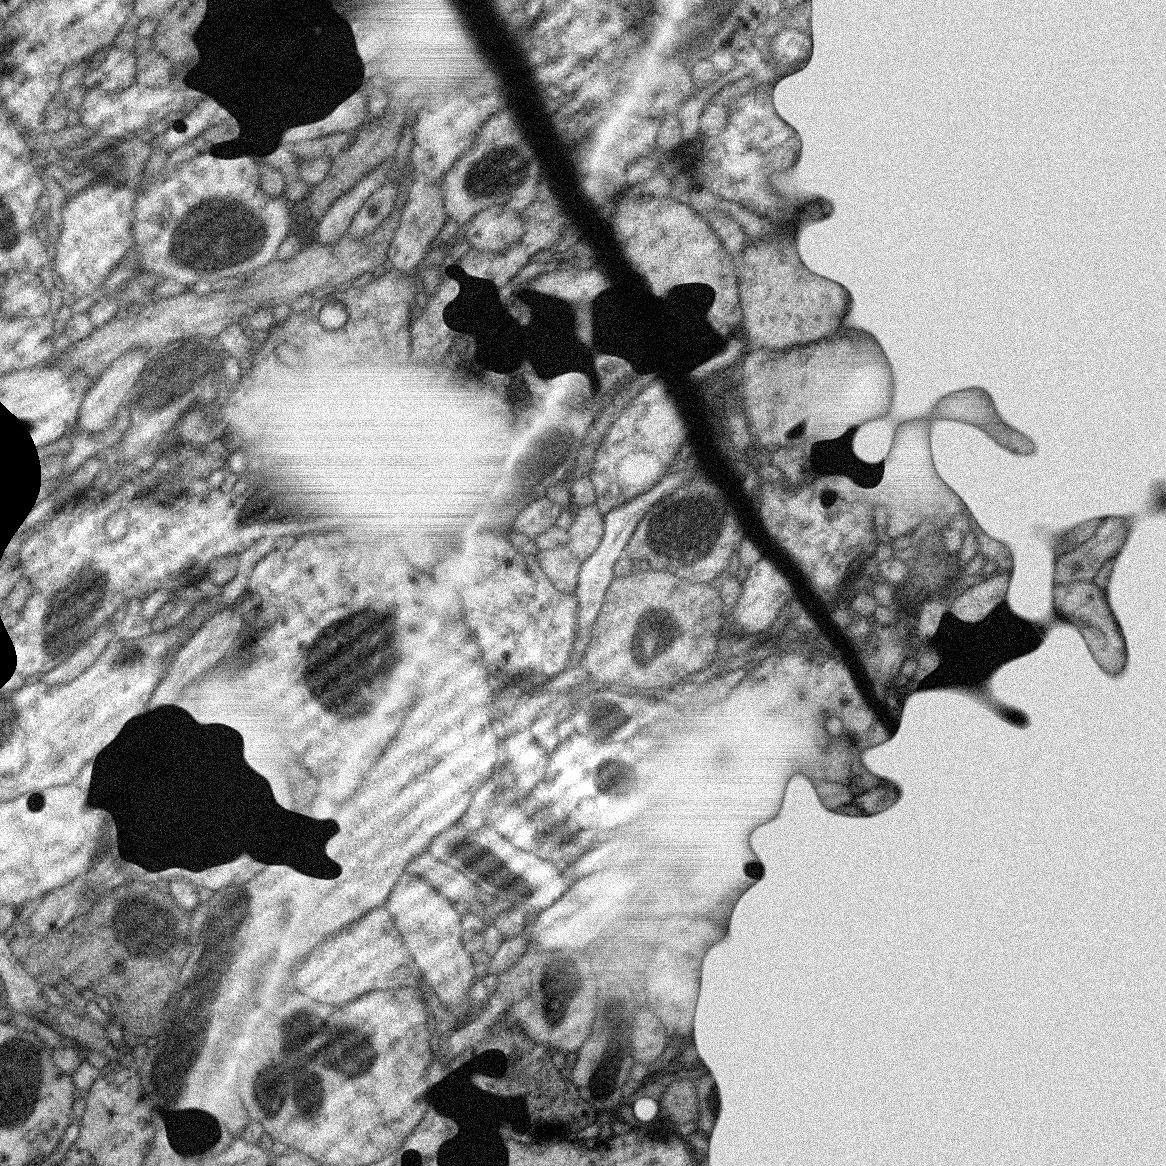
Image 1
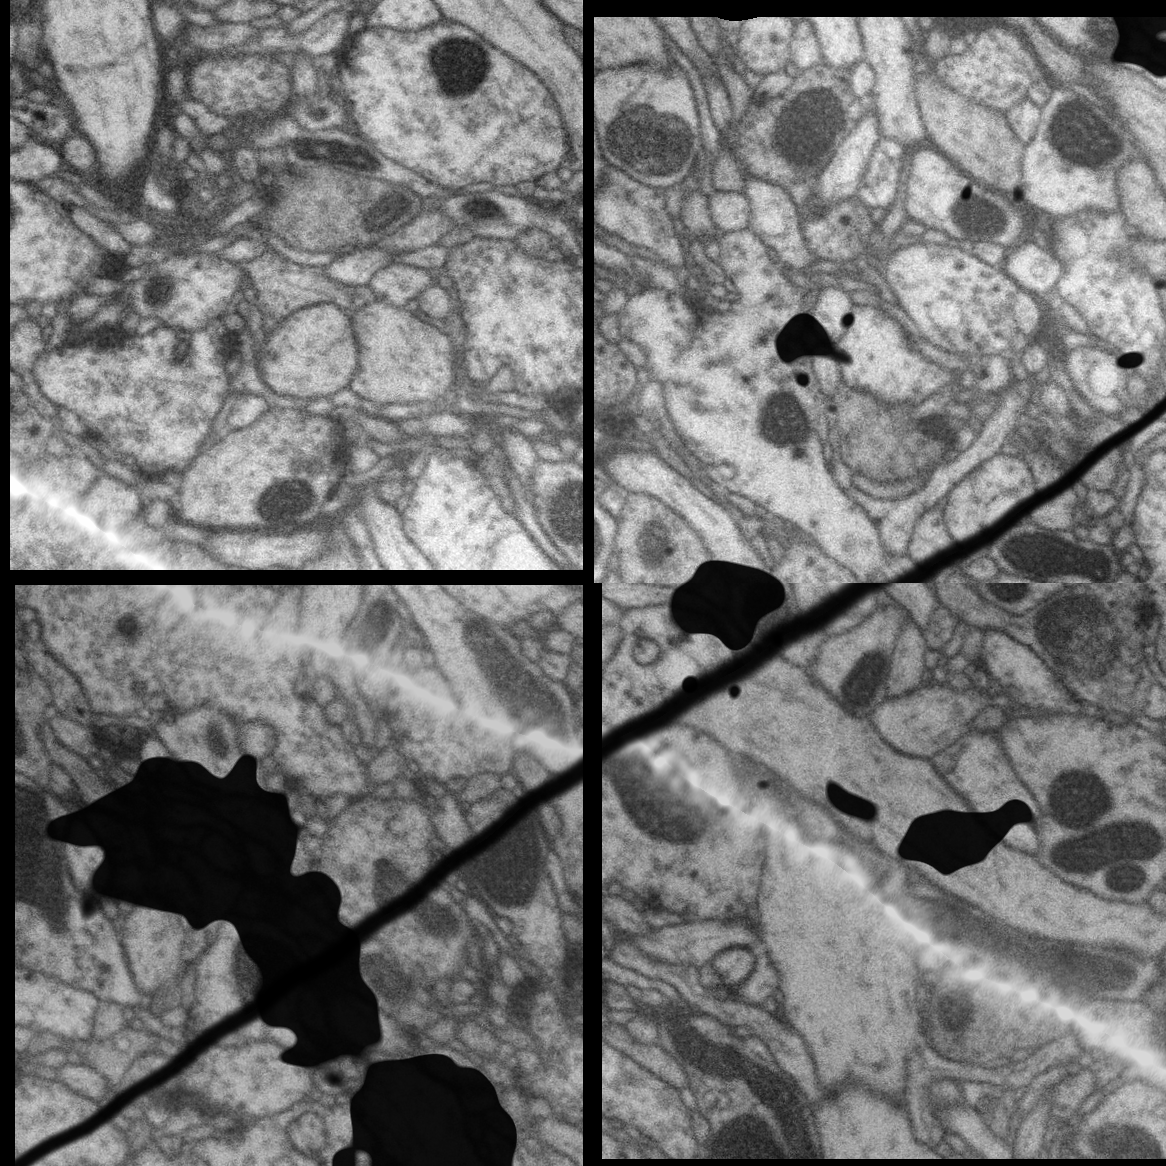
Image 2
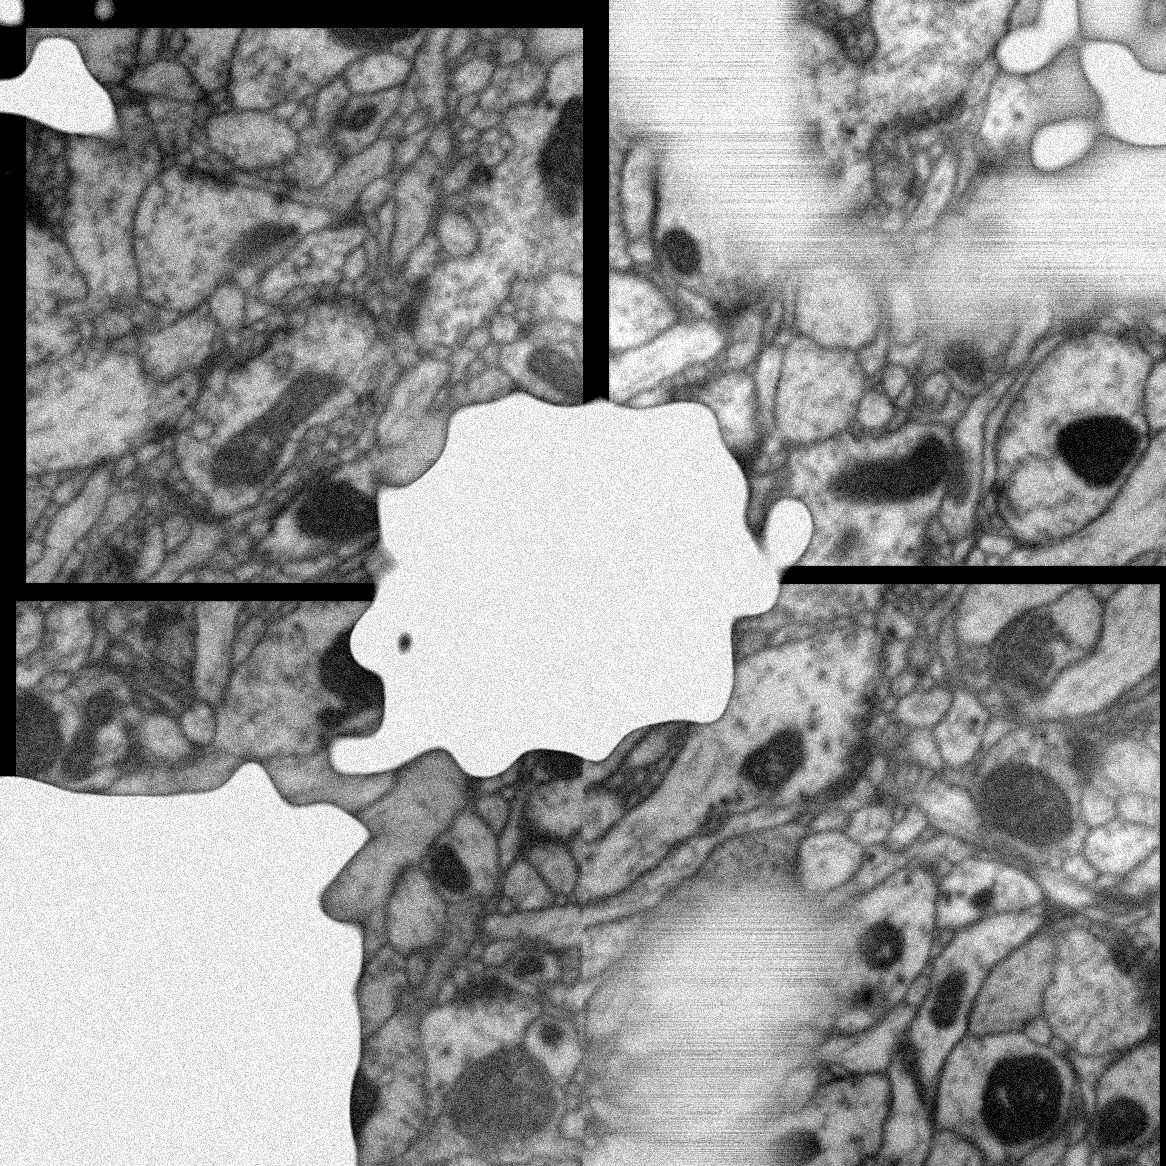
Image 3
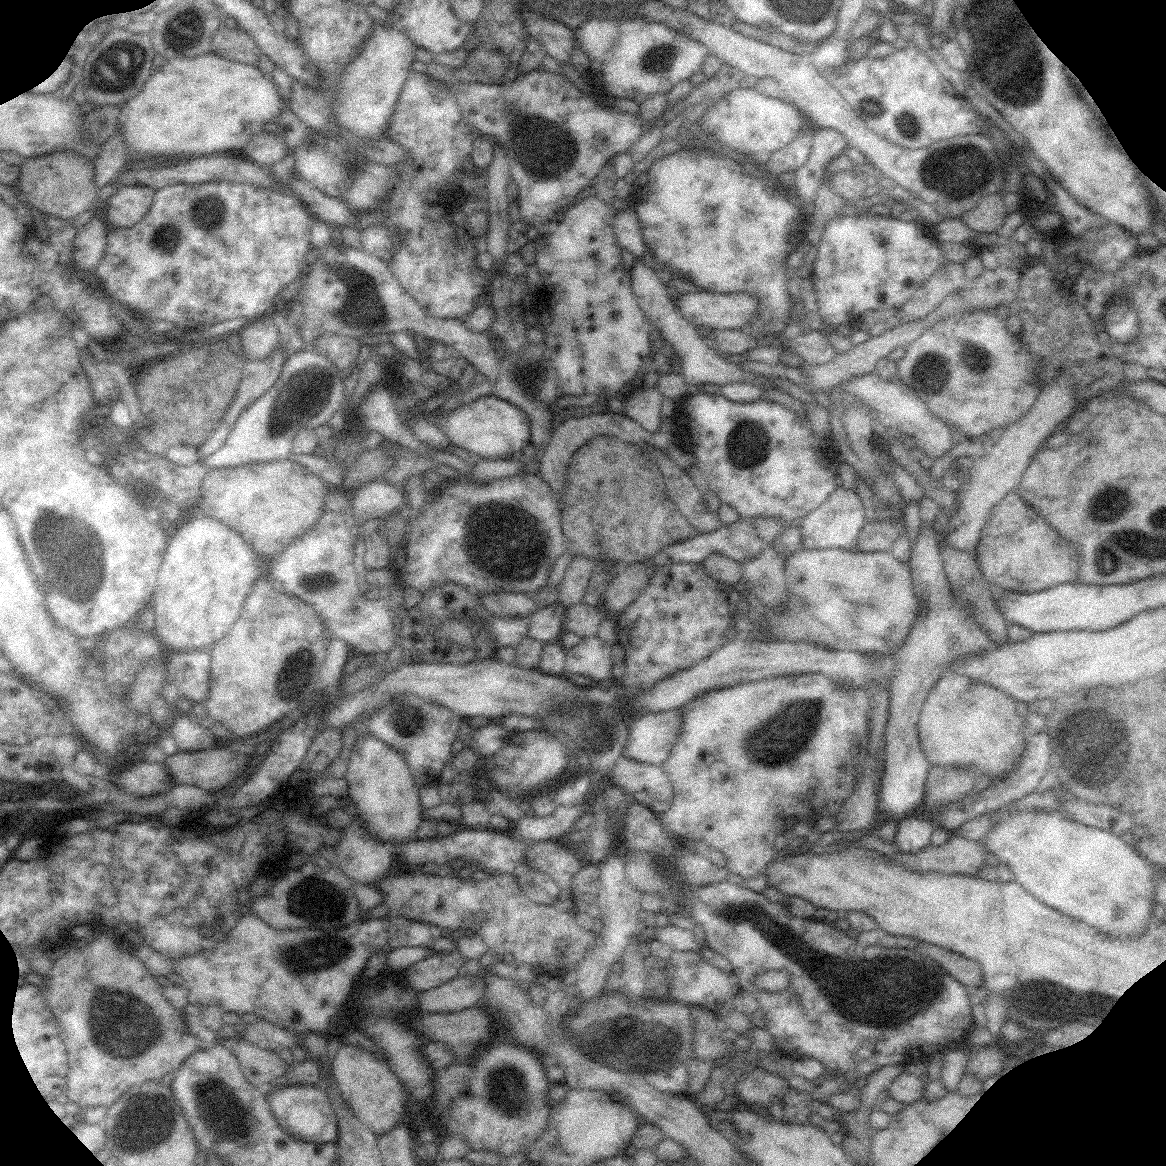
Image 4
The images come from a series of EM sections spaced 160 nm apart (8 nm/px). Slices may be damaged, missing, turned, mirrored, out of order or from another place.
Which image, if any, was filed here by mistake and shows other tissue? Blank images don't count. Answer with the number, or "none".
none

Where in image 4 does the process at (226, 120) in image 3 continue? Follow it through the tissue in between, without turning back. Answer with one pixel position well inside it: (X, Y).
(374, 1093)

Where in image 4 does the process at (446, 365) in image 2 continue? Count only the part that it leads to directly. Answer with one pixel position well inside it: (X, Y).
(270, 505)

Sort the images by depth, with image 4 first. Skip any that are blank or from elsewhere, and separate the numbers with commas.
4, 1, 2, 3

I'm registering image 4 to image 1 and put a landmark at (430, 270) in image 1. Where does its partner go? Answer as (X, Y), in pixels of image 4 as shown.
(428, 901)

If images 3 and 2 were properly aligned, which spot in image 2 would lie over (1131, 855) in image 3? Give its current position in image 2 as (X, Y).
(849, 42)

